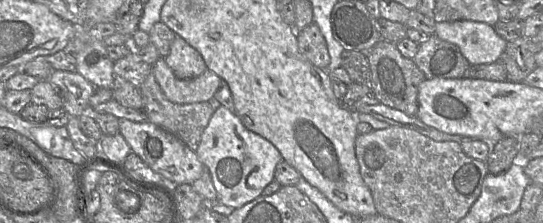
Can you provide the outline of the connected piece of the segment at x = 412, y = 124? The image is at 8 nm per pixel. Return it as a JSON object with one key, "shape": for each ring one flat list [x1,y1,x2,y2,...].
{"shape":[[382,103,360,106,358,113,370,114,374,118,386,122,389,125,400,126,417,131,435,141,456,141,460,143,463,139,469,139,439,131,424,124,417,116,409,116,400,110,388,107]]}

